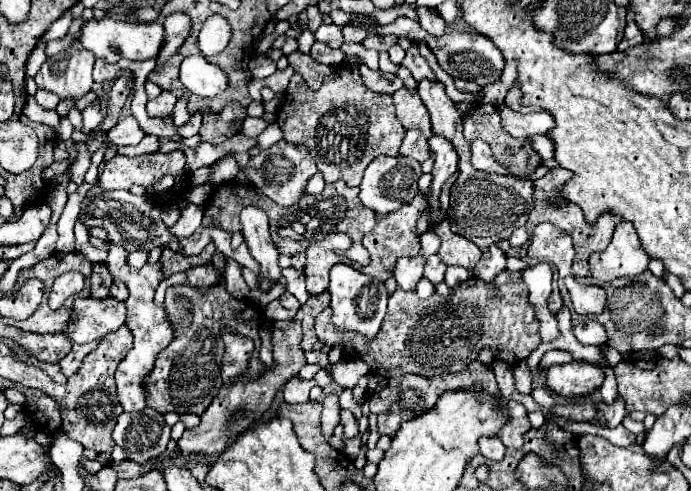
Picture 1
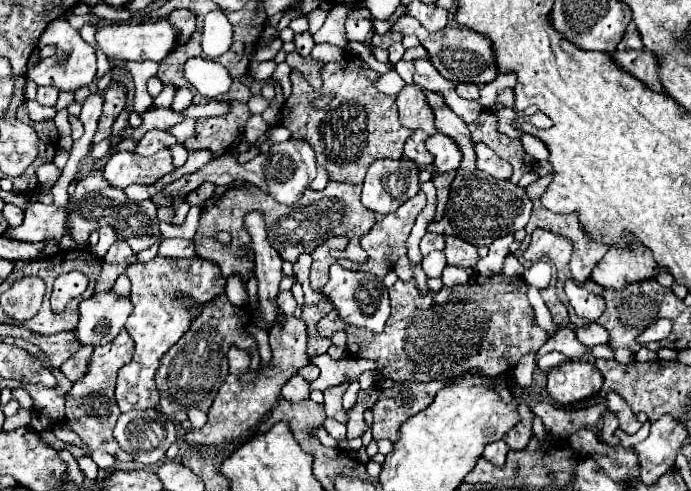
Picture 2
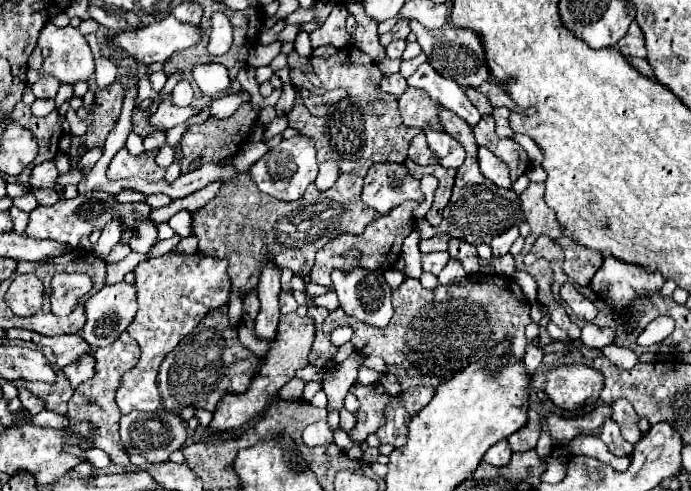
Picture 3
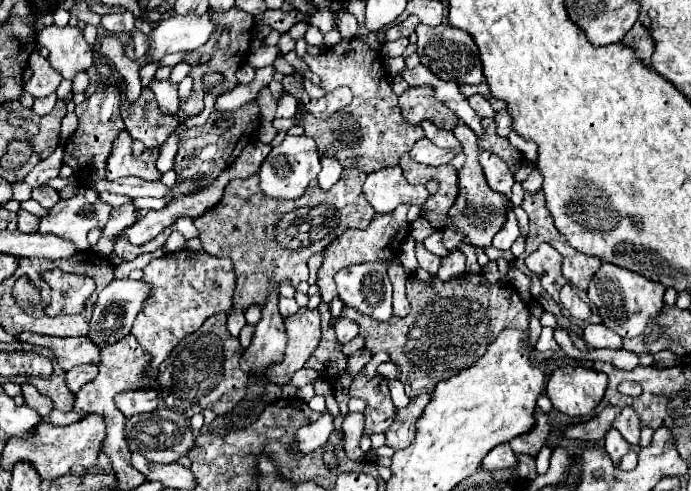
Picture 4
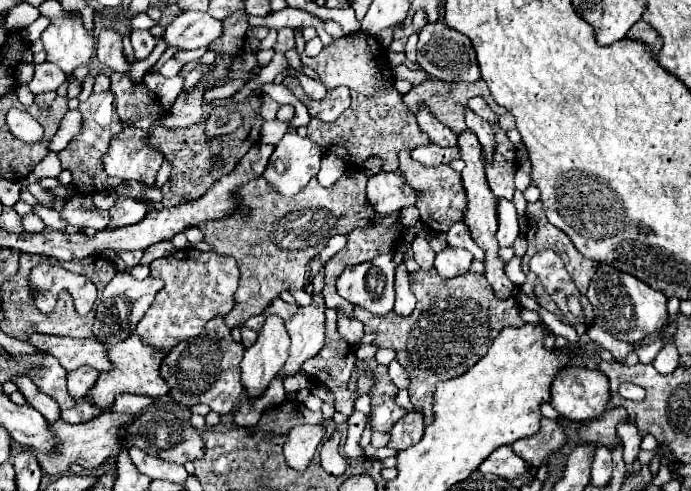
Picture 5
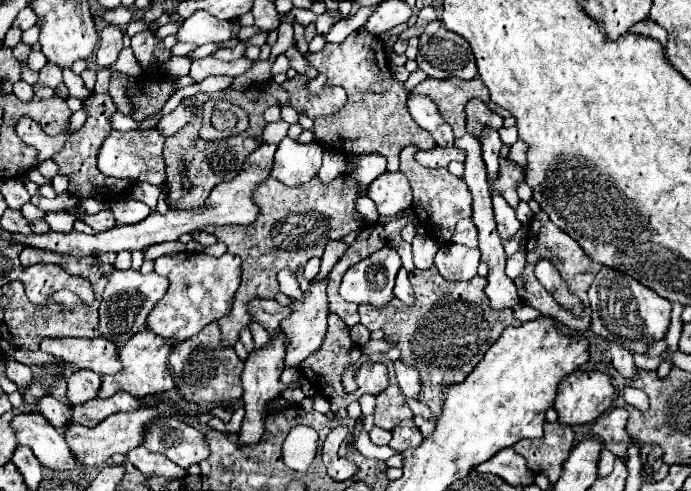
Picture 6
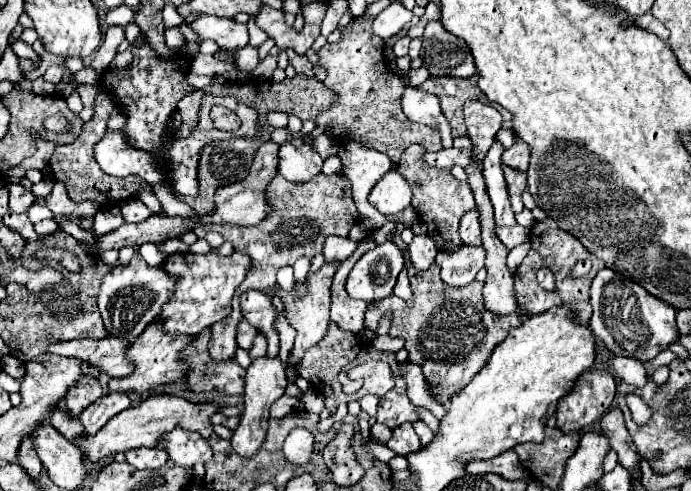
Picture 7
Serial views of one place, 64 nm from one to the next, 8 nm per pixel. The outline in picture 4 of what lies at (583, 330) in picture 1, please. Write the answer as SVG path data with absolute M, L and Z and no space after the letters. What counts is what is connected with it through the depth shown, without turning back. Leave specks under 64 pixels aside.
M604 324L586 326L584 342L592 348L620 348L622 346L622 338L614 330L608 330L608 326Z

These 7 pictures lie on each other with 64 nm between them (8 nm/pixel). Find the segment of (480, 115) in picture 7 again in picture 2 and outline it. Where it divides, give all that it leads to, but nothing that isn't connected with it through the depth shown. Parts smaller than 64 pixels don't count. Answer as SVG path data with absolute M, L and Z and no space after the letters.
M456 84L456 92L468 100L478 100L478 90L476 84Z

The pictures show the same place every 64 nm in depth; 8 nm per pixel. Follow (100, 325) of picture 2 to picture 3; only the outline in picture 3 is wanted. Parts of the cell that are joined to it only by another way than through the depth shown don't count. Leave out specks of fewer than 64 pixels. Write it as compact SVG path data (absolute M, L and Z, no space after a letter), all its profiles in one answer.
M126 282L104 286L86 300L84 312L86 324L80 330L80 336L94 352L96 348L114 342L132 322L136 314L136 288Z

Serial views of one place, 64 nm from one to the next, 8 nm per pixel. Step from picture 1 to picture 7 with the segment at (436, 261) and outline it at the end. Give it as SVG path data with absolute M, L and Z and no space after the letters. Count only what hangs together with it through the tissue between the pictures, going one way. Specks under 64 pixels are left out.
M414 236L410 244L410 260L416 270L428 270L436 254L438 254L438 248L430 236Z

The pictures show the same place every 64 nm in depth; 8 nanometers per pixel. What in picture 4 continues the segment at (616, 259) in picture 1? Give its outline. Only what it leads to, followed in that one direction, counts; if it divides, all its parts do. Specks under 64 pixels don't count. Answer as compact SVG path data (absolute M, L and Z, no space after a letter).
M604 262L590 282L588 298L598 306L600 316L608 328L618 332L622 338L624 336L634 338L634 336L644 334L646 322L660 314L660 308L664 304L664 300L662 300L664 290L666 288L660 286L658 282L642 278L642 274L612 266L610 262Z

